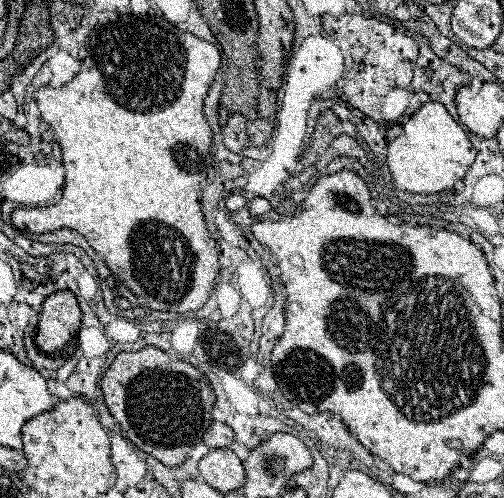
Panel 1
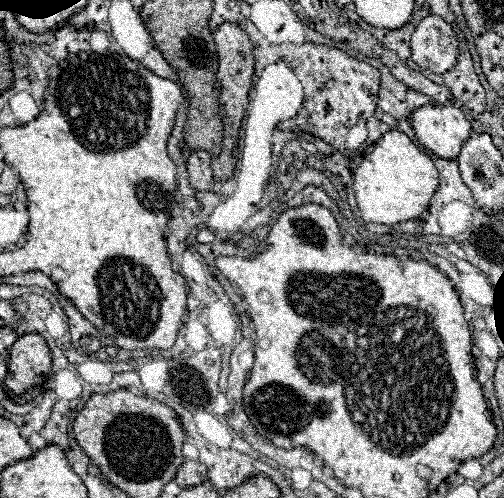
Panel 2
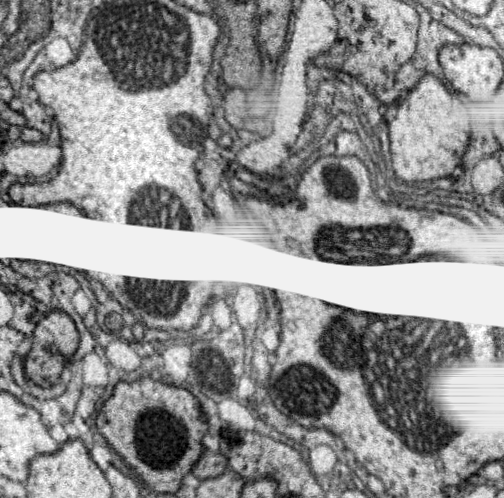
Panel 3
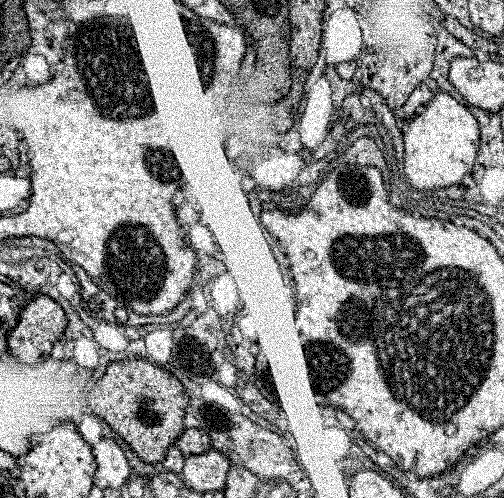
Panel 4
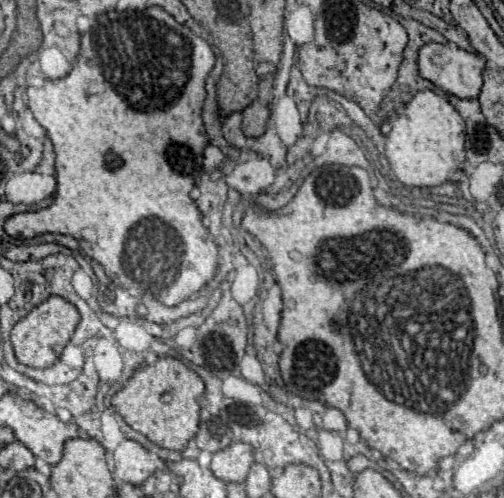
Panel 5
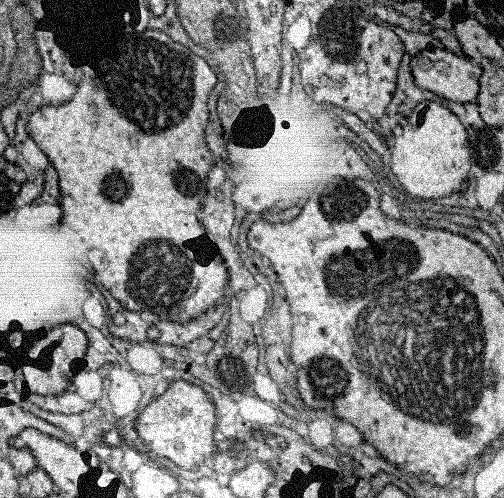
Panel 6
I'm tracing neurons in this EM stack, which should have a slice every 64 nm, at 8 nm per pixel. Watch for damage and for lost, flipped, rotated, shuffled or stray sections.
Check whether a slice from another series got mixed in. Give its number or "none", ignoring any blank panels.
none

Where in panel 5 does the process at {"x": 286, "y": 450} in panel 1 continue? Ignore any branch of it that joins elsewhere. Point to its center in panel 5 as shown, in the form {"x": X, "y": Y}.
{"x": 258, "y": 483}

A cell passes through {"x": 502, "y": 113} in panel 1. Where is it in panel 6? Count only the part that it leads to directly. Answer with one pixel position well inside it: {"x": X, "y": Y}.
{"x": 438, "y": 70}

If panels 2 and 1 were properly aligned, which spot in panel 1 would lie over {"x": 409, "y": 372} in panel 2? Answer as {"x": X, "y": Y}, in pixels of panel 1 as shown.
{"x": 437, "y": 342}

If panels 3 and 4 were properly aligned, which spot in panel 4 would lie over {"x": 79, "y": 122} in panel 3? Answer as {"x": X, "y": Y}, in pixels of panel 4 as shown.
{"x": 51, "y": 151}

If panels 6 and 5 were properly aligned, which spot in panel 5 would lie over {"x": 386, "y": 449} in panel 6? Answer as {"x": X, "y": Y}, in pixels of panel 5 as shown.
{"x": 368, "y": 435}

